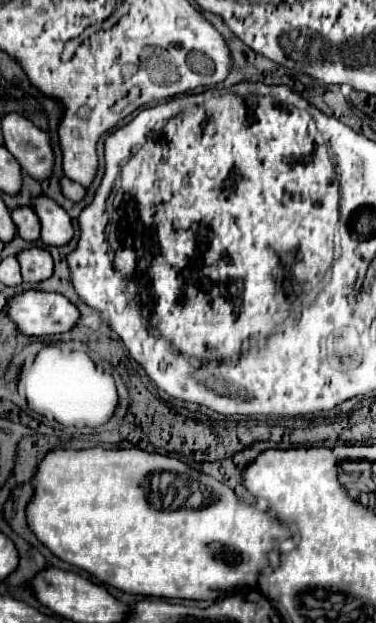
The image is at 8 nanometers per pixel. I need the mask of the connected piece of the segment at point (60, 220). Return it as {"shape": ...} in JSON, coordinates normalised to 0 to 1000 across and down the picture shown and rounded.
{"shape":[[[85,313],[85,335],[112,358],[112,387],[122,393],[170,393],[191,384],[197,368],[181,342],[128,313]]]}

